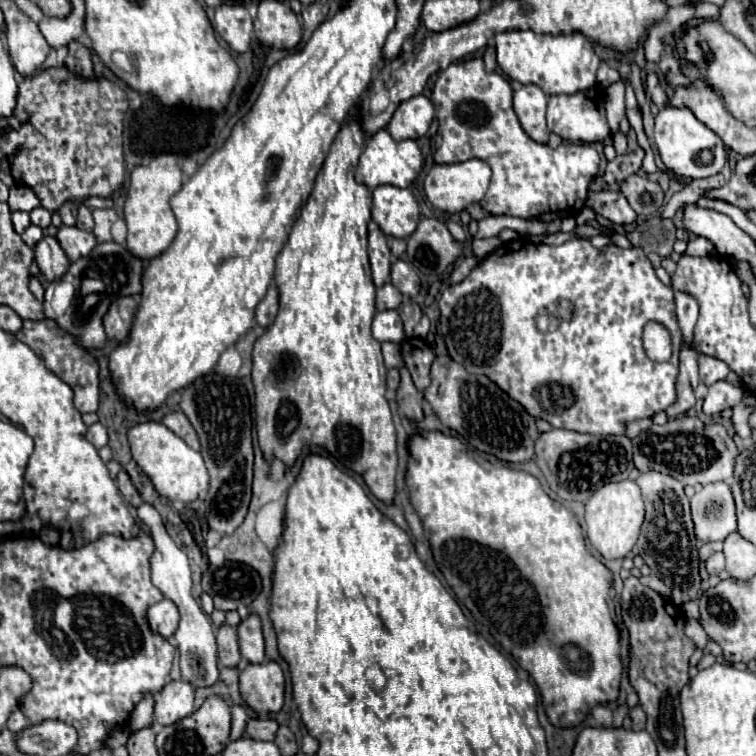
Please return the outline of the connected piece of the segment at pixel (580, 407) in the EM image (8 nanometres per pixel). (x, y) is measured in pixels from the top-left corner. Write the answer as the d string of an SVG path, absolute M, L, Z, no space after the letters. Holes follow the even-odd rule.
M581 236L559 246L517 238L483 258L463 282L451 284L441 294L439 310L441 336L449 356L469 372L479 368L531 416L547 420L553 428L595 436L623 434L625 422L651 418L675 402L681 330L675 316L673 288L655 276L647 254L637 246L627 250L619 246L593 248L589 238ZM539 316L553 320L549 332L537 330L535 320ZM647 322L659 322L671 332L671 360L651 362L647 358L643 348L643 328Z

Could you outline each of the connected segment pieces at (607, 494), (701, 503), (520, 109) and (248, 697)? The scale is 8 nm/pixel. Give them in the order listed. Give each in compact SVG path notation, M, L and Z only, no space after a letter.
M633 480L605 484L585 504L587 536L589 536L591 546L607 560L625 558L639 538L639 528L643 524L643 516L645 516L643 498L641 498L639 486Z
M725 482L705 484L701 492L691 498L691 514L695 522L695 536L703 542L725 540L737 530L733 496Z
M533 84L523 86L521 90L517 90L513 94L513 108L515 108L515 114L517 114L523 130L535 142L545 144L549 138L549 132L545 126L545 108L547 108L545 94Z
M277 662L249 664L239 678L241 698L257 714L271 714L283 708L283 670Z

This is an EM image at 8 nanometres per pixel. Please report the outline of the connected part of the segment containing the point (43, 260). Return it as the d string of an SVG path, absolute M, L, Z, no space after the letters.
M43 236L35 246L35 262L39 264L39 270L47 282L59 280L71 264L63 248L59 246L57 238L51 238L51 236Z

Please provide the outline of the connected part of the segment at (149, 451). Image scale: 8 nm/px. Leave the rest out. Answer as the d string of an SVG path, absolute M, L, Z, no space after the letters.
M141 422L127 432L133 460L151 478L157 492L169 500L193 502L203 490L209 488L209 474L199 452L189 448L179 436L175 436L163 422Z

